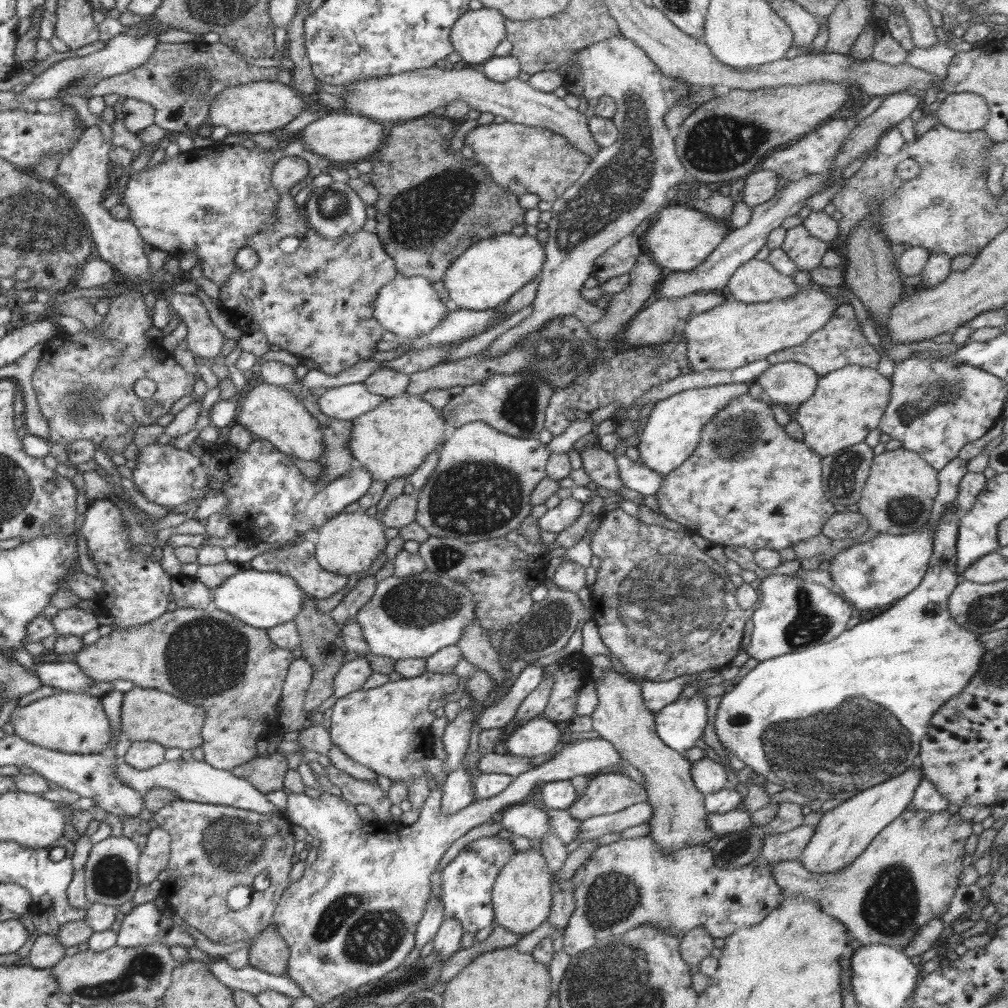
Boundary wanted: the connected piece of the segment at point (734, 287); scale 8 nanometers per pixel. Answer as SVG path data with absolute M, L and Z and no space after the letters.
M752 258L730 277L725 293L738 302L750 304L786 299L798 289L793 277L783 276L768 262Z

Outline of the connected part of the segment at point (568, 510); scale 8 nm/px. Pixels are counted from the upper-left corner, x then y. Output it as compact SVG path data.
M573 497L562 499L556 507L548 509L544 516L538 519L538 528L541 532L554 532L560 537L564 529L576 523L582 511L581 501Z

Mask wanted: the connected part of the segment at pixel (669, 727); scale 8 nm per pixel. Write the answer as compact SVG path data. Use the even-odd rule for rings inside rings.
M697 694L664 706L655 718L657 736L681 755L691 751L708 724L706 696Z

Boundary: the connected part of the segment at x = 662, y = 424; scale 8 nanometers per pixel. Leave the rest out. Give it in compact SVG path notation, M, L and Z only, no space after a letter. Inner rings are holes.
M752 382L718 384L711 387L695 388L677 392L664 400L659 400L649 414L648 421L636 448L644 466L666 476L679 468L686 458L696 450L702 440L702 428L720 410L724 410L732 400L748 393Z

